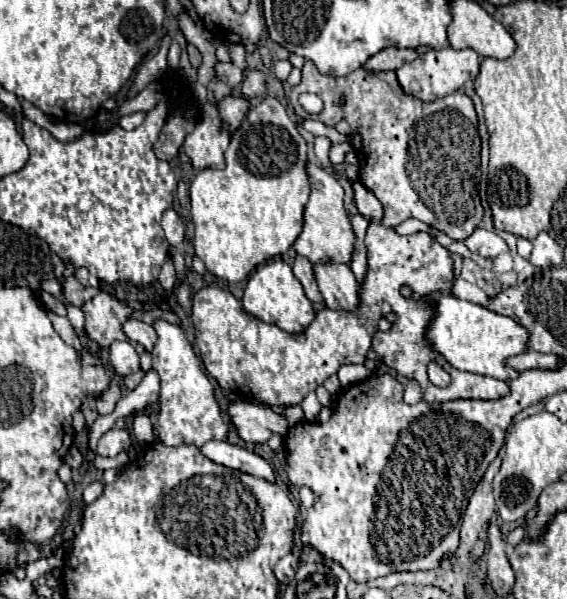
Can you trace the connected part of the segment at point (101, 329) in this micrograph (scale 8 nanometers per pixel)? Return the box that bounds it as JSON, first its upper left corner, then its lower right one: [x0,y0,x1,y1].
[82,292,145,355]

